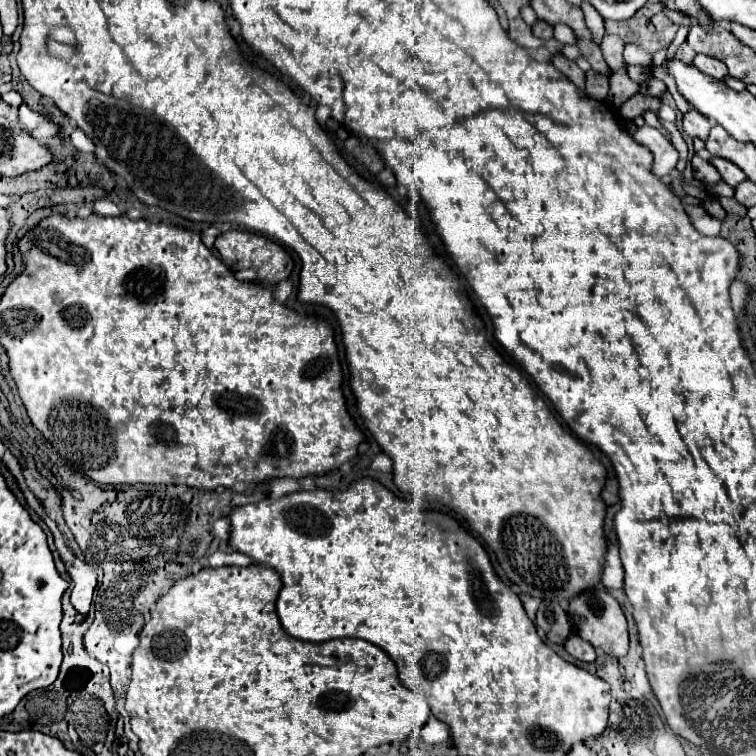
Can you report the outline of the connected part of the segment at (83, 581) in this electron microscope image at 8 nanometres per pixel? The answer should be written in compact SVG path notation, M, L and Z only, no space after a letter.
M62 552L70 578L74 582L72 588L72 606L80 612L80 614L88 614L90 604L92 604L92 596L94 596L94 588L96 588L96 570L90 564L84 566L74 566L74 556L68 552Z

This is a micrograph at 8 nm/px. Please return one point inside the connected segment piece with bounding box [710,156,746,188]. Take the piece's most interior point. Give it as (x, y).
(730, 174)

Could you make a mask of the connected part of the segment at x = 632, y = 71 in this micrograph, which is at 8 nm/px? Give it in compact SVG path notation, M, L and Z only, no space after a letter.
M628 66L627 72L629 77L639 84L651 77L650 70L644 67Z

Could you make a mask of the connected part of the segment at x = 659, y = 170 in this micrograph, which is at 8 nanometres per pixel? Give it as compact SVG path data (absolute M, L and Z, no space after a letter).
M644 124L634 132L632 138L634 138L638 144L646 146L646 148L652 152L652 156L654 156L652 172L654 172L658 178L668 176L668 174L676 168L678 152L676 152L676 148L672 146L672 142L670 142L666 136L662 136L657 128Z

